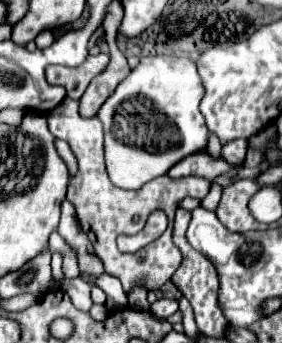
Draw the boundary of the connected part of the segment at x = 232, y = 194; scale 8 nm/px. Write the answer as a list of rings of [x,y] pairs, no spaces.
[[[244,178],[236,180],[230,186],[224,188],[220,206],[216,210],[216,216],[224,226],[234,226],[234,228],[250,228],[250,230],[266,230],[266,224],[260,224],[254,220],[254,216],[248,210],[248,200],[260,190],[262,186],[258,184],[258,178]]]

